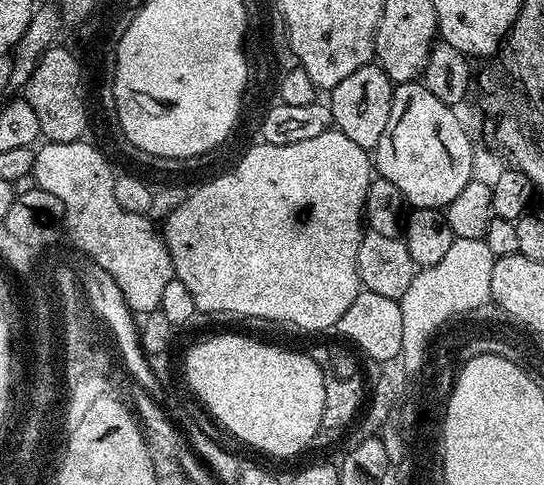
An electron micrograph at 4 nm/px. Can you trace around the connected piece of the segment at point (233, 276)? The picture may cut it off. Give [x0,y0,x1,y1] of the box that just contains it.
[164,130,372,332]

